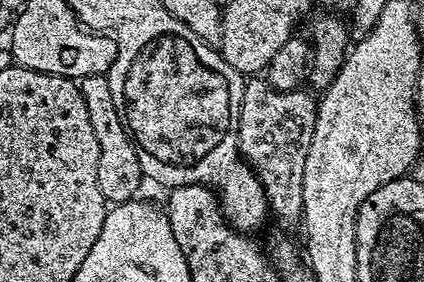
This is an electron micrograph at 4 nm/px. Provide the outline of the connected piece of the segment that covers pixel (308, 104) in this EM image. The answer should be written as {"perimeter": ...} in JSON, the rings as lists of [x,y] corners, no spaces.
{"perimeter":[[[254,75],[249,78],[242,86],[242,102],[240,103],[240,123],[238,124],[238,152],[244,158],[247,165],[253,169],[260,179],[260,183],[266,192],[266,201],[270,205],[270,213],[278,216],[282,221],[301,222],[302,219],[302,200],[304,199],[304,159],[308,159],[308,147],[312,147],[312,131],[316,131],[316,115],[318,114],[318,101],[310,98],[308,94],[302,93],[298,89],[280,91],[270,86],[270,82],[261,76]]]}

